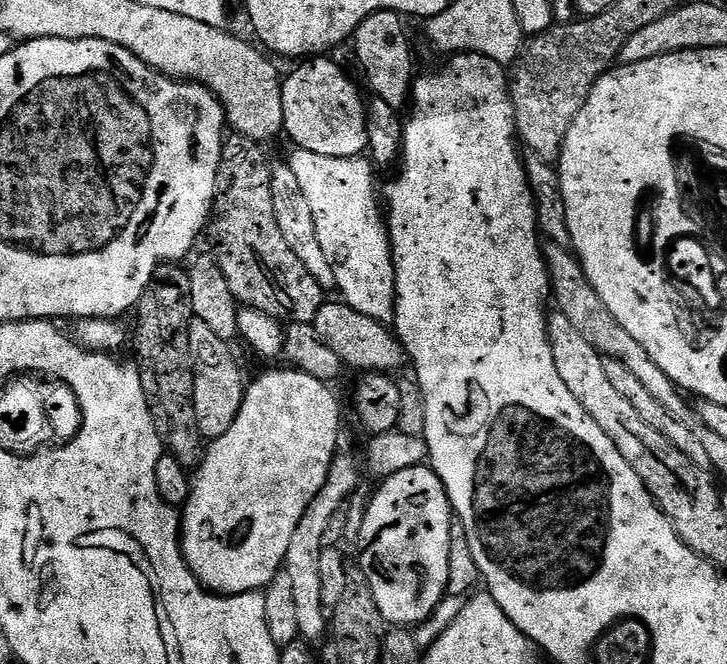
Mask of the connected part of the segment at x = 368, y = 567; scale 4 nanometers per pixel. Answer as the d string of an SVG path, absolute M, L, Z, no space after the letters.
M428 466L402 470L387 477L381 484L384 485L375 489L368 502L364 520L358 524L361 538L368 540L368 545L360 552L359 571L368 581L372 601L384 621L392 626L413 626L422 623L448 592L449 548L454 535L452 504L444 484Z

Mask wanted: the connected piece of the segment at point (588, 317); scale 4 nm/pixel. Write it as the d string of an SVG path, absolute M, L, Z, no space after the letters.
M549 243L543 249L543 258L547 265L547 276L550 281L550 296L556 299L555 307L566 318L570 318L570 326L573 332L586 342L590 342L590 346L594 346L594 350L600 353L601 357L617 360L619 367L623 371L629 372L650 392L650 398L654 398L654 402L662 405L671 416L682 424L688 424L693 419L693 411L688 408L684 402L681 389L677 388L676 383L658 367L650 358L650 354L646 354L646 350L638 342L633 339L628 340L627 336L617 331L616 325L612 324L611 317L606 317L603 308L593 299L592 292L588 291L584 272L581 271L579 261L563 247Z

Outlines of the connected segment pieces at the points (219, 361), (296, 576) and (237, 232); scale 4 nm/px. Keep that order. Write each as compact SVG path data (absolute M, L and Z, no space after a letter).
M195 318L189 319L186 329L186 348L191 359L201 364L201 368L197 367L194 372L192 401L194 402L196 425L201 437L211 442L222 434L226 434L226 430L232 425L240 409L240 403L244 400L246 379L244 380L243 374L240 373L235 358L228 353L229 341L218 338L218 334L214 334L214 330L206 326L206 322Z
M337 454L332 458L328 476L325 478L314 502L302 514L302 522L298 522L298 530L294 530L294 538L290 538L290 550L286 550L286 558L282 569L288 577L290 590L294 590L294 614L296 630L301 637L316 640L326 632L326 609L322 602L322 578L320 577L320 554L322 551L322 534L326 534L326 526L330 526L330 518L348 499L362 480L360 468L352 454Z
M239 134L229 135L224 141L216 171L216 194L212 197L210 223L206 228L206 236L212 239L210 252L230 286L232 297L243 307L253 308L288 324L307 324L326 302L326 292L304 271L279 233L271 206L270 160L264 157L260 148L263 147L257 141Z

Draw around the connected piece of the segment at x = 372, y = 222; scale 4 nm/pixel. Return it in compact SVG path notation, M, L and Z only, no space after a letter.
M303 150L293 153L292 157L287 157L286 163L292 168L302 197L310 206L318 246L321 247L326 262L332 267L336 288L344 295L341 296L343 303L349 304L358 314L368 316L371 320L391 321L394 316L392 259L386 237L386 224L378 204L376 209L372 194L373 165L364 158L330 158Z

